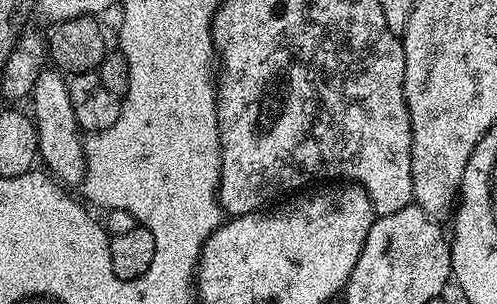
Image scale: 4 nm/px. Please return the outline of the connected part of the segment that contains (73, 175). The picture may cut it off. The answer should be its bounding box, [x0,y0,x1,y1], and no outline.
[31,70,86,187]

